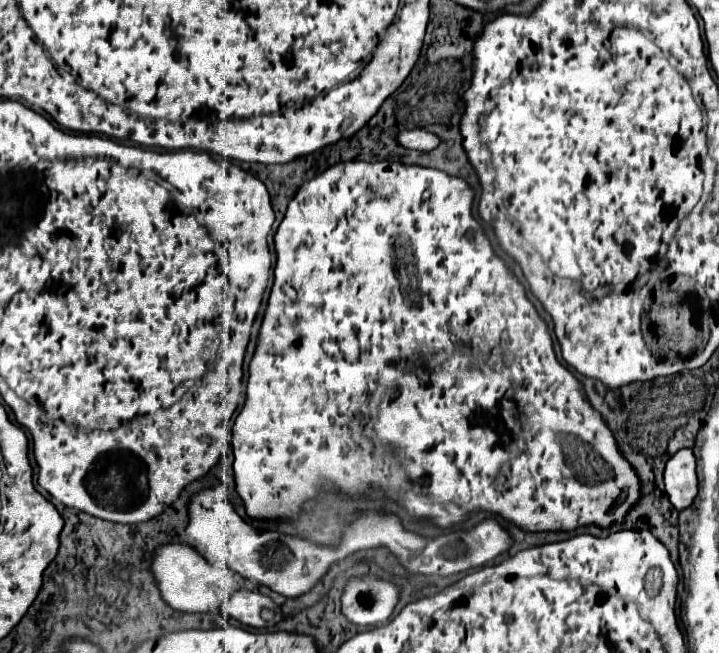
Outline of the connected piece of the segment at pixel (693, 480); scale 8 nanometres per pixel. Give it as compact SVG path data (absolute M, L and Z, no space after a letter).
M691 449L677 451L665 465L665 491L677 511L691 507L699 493L695 467L695 455Z

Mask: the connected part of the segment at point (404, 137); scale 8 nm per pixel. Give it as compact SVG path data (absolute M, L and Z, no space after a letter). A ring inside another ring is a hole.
M425 129L401 131L397 135L397 141L407 149L417 149L417 151L433 151L433 147L437 147L437 143L441 143L441 139L437 139L437 135L433 135Z

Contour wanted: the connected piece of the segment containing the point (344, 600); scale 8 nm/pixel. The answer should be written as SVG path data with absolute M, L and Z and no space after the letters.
M375 577L351 579L341 597L341 612L355 625L385 625L397 599L399 589L387 581Z

